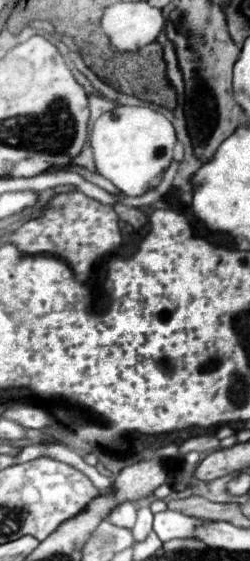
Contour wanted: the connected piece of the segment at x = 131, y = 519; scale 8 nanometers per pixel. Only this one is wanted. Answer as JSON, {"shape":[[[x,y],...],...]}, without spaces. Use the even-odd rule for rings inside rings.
{"shape":[[[121,503],[119,507],[115,507],[111,513],[109,513],[109,521],[117,527],[125,527],[125,529],[131,529],[135,525],[135,515],[137,515],[137,509],[133,503]]]}

